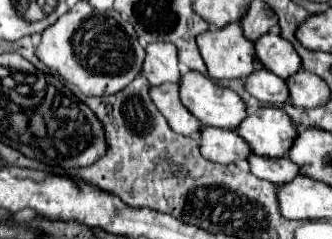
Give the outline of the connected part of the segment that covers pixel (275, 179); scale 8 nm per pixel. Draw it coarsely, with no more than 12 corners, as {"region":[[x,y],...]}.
{"region":[[283,157],[249,161],[251,173],[275,185],[291,183],[299,165]]}

